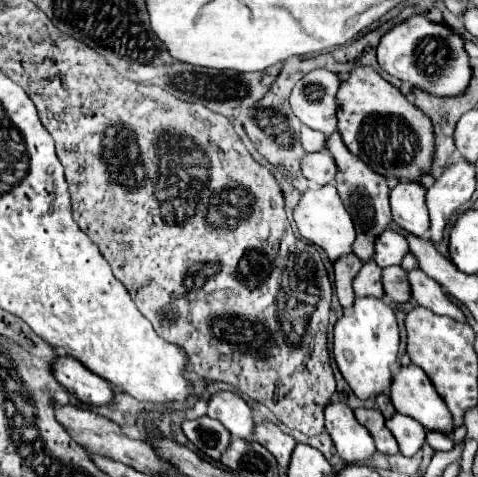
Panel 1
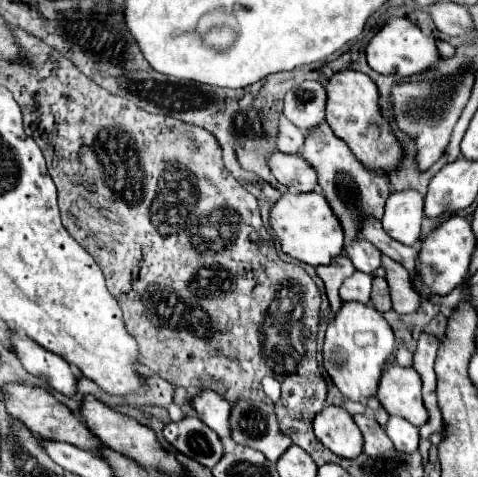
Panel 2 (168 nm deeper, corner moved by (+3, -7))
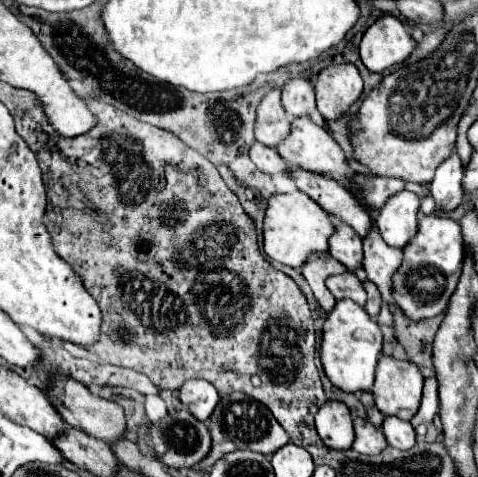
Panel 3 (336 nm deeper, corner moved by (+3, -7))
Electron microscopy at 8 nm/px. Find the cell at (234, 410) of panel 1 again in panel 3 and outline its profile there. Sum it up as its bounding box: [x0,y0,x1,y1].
[178,381,220,423]

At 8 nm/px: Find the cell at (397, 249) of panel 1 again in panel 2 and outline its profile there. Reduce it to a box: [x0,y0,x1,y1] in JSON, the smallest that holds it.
[346,237,382,273]

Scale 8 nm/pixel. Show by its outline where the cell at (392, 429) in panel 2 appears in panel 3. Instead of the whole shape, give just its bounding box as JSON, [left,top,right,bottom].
[382,417,416,449]

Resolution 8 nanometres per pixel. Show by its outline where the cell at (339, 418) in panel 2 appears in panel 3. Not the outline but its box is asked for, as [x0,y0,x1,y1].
[316,401,354,449]

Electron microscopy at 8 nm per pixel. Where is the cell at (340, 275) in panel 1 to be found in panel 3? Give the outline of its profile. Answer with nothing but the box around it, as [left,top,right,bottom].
[302,253,346,311]

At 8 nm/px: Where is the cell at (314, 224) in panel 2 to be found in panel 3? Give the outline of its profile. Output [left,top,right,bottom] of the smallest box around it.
[264,191,332,267]

